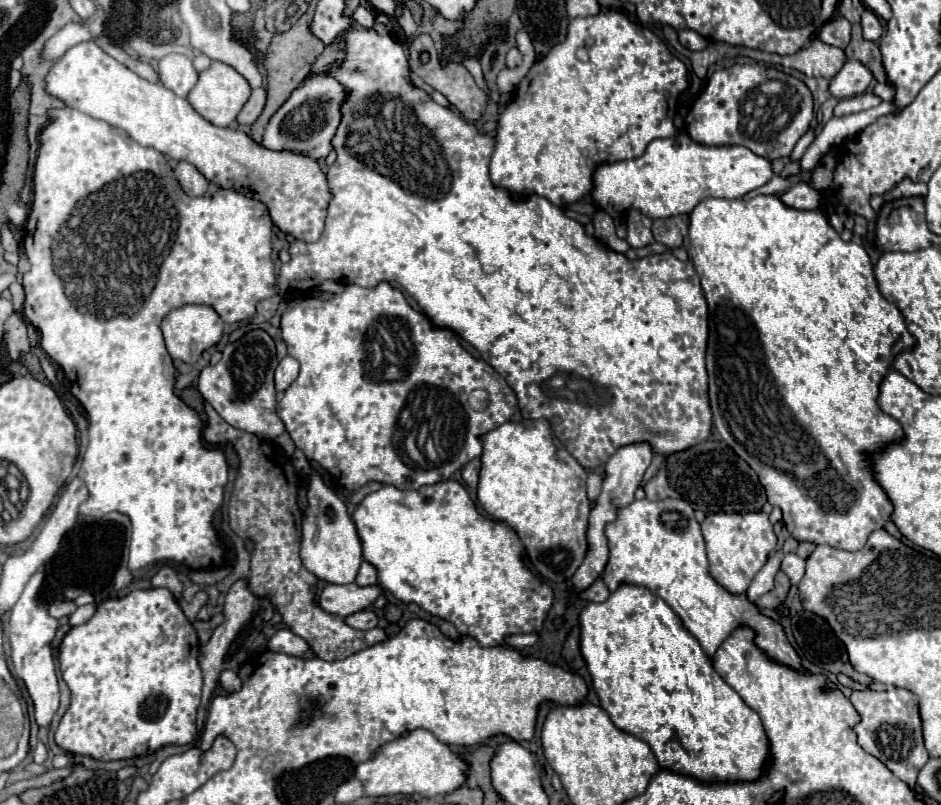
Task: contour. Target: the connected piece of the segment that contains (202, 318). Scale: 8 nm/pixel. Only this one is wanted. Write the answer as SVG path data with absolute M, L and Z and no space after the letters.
M182 306L172 310L164 320L162 320L162 334L164 334L164 342L166 348L172 356L174 362L186 362L186 364L194 364L198 360L198 356L210 348L216 346L222 338L222 330L224 330L224 322L220 320L220 316L210 308L210 306Z

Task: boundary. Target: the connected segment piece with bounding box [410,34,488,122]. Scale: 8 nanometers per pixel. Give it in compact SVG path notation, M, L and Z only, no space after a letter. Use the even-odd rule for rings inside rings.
M420 34L420 36L416 36L416 38L412 40L412 44L410 44L410 68L412 68L428 86L432 86L434 90L442 92L442 94L448 98L448 102L458 108L458 112L462 114L464 120L476 122L476 120L482 118L482 114L484 114L484 110L486 110L486 102L488 102L486 94L476 86L472 74L470 74L462 64L440 66L440 60L438 60L438 54L436 54L434 42L432 42L432 38L430 38L428 34ZM422 52L428 52L428 56L430 56L428 62L422 62L422 58L420 58Z

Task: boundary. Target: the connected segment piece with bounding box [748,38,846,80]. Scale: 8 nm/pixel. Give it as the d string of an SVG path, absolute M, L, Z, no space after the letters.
M818 38L812 40L806 48L792 56L778 56L778 54L766 54L760 50L748 50L748 56L756 62L766 62L766 64L782 64L784 68L794 68L804 72L806 76L814 78L828 78L832 80L836 72L846 62L846 54L840 48L832 48Z

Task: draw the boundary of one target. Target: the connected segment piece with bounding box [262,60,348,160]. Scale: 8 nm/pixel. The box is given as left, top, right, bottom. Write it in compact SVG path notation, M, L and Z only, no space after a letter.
M332 62L324 72L312 72L278 108L266 126L262 144L270 150L292 150L310 158L326 158L332 152L332 138L342 120L342 104L348 100L348 90L330 74L342 62Z

